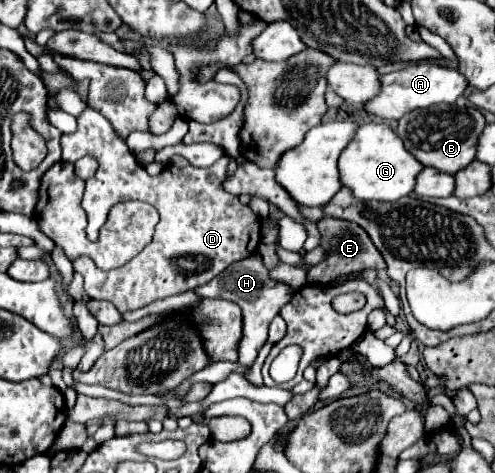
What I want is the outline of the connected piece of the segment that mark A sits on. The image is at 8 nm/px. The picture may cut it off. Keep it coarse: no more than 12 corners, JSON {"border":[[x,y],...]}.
{"border":[[413,62],[381,76],[365,110],[387,120],[467,90],[459,70]]}

